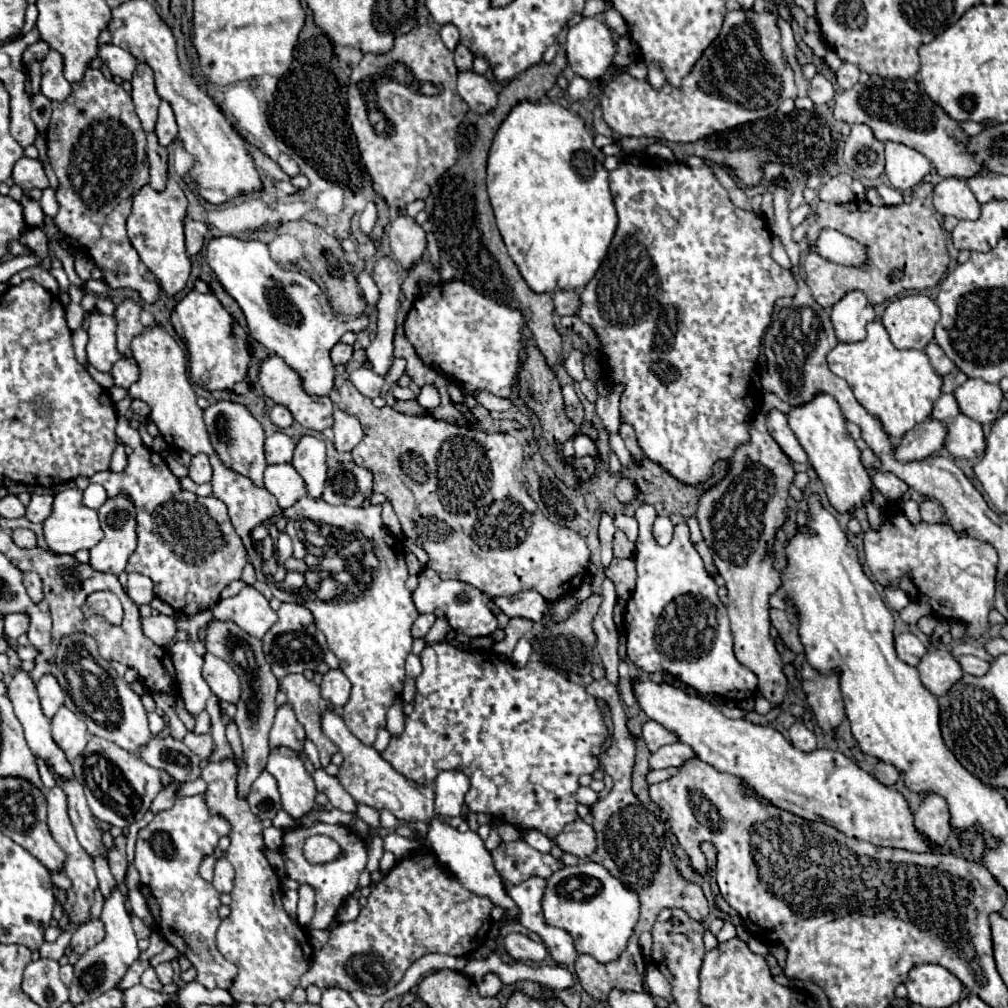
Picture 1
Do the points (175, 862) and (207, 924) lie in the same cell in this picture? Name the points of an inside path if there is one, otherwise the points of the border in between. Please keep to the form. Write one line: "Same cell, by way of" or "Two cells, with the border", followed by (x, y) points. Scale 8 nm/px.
Same cell, by way of (189, 890)

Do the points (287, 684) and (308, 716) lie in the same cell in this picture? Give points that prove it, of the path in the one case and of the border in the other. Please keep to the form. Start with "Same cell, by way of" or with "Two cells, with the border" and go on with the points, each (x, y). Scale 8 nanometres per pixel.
Same cell, by way of (295, 699)

